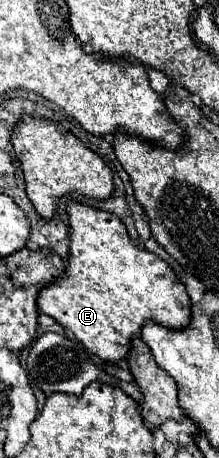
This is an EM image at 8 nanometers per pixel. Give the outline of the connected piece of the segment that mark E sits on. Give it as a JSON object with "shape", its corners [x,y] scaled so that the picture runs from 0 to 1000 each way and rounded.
{"shape":[[[311,443],[301,465],[320,491],[311,574],[292,605],[174,640],[192,683],[320,718],[411,771],[511,793],[575,784],[603,731],[676,697],[776,718],[840,718],[868,705],[868,648],[840,618],[721,557],[630,544],[521,465],[374,443]]]}

